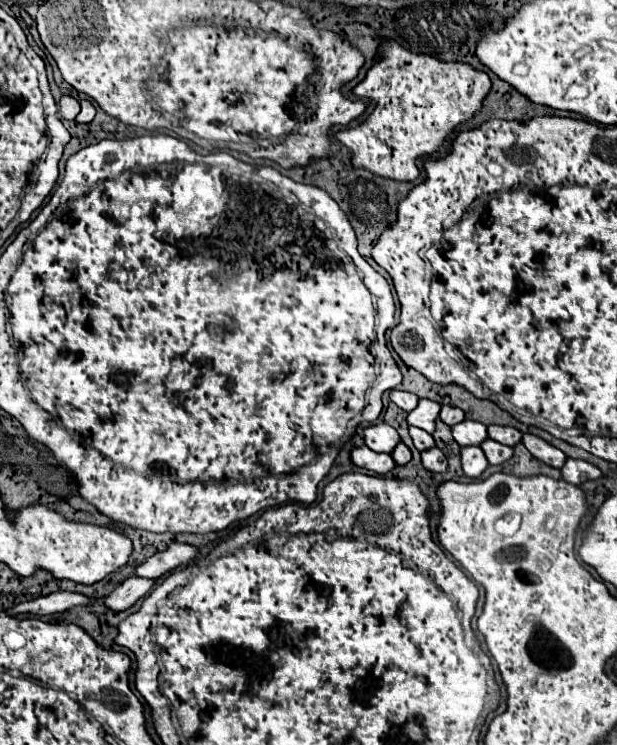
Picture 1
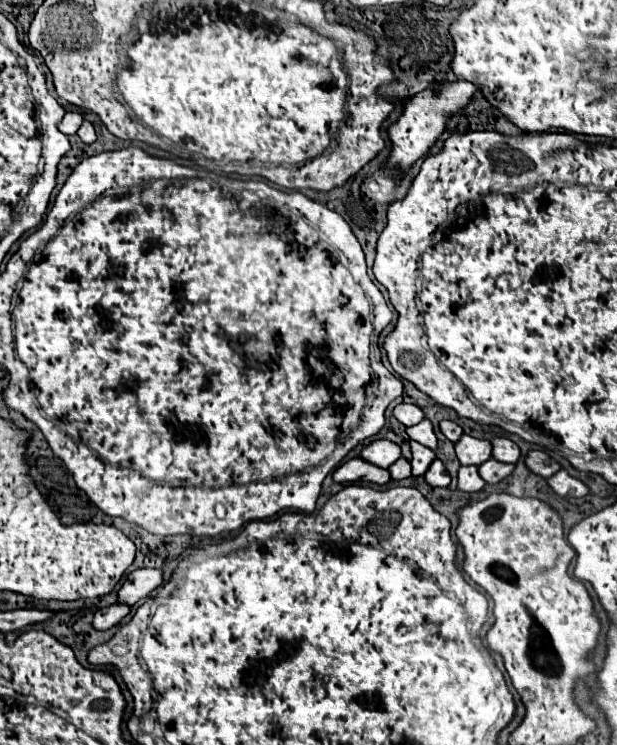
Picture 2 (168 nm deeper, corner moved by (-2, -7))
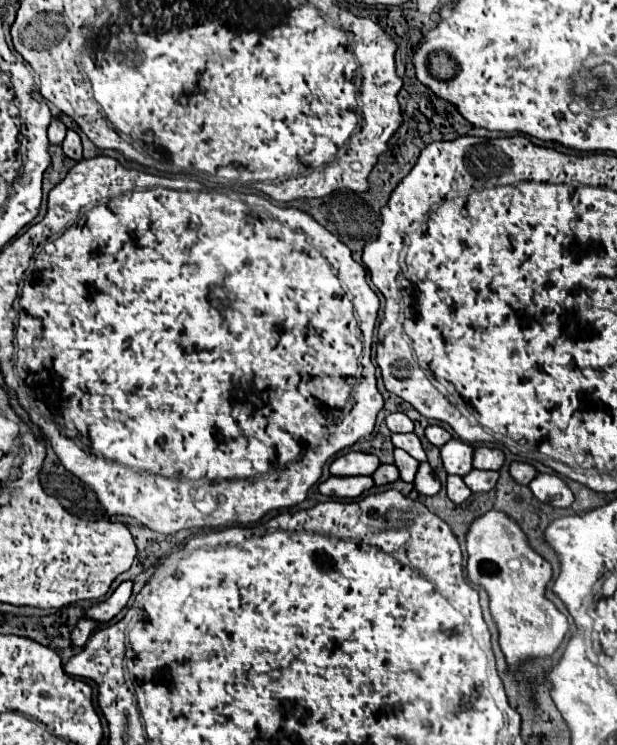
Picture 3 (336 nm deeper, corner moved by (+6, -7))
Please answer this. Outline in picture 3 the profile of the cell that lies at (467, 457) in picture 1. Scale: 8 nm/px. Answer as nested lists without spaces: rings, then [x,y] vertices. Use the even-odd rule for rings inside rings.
[[[450,475],[450,477],[448,477],[448,483],[446,483],[446,495],[448,495],[448,499],[450,499],[452,503],[460,505],[462,501],[466,501],[466,499],[470,497],[470,493],[472,493],[472,491],[464,485],[462,477],[458,477],[458,475]]]

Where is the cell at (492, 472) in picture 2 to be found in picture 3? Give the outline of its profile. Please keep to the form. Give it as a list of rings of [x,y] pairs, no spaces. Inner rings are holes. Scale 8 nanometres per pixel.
[[[472,469],[466,477],[464,483],[474,491],[474,493],[486,493],[490,491],[498,481],[498,471],[480,471]]]

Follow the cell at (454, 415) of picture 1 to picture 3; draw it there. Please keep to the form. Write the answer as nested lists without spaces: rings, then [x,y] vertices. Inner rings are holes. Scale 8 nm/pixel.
[[[430,425],[430,427],[426,427],[424,435],[426,435],[426,439],[428,439],[432,445],[436,445],[436,447],[442,447],[444,443],[448,443],[448,441],[452,439],[452,435],[450,435],[446,429],[438,427],[438,425]]]

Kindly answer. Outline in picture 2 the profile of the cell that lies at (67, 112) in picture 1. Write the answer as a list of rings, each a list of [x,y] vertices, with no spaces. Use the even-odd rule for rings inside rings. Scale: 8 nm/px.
[[[68,111],[68,113],[64,115],[64,119],[60,121],[58,129],[60,129],[62,133],[66,133],[66,135],[74,135],[74,133],[80,129],[80,125],[82,125],[82,115],[80,115],[80,113],[74,113],[74,111]]]

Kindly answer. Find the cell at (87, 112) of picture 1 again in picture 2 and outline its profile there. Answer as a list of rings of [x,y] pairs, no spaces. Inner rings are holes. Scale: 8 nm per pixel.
[[[84,121],[82,127],[78,129],[78,137],[84,141],[84,143],[94,143],[96,141],[96,131],[94,131],[94,125],[90,121]]]

